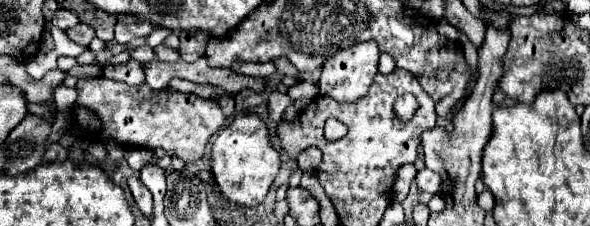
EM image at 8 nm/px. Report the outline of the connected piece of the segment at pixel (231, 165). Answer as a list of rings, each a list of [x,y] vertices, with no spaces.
[[[239,114],[227,128],[221,130],[211,148],[211,174],[221,194],[237,206],[257,206],[267,196],[277,172],[279,152],[271,144],[269,130],[257,114]]]

